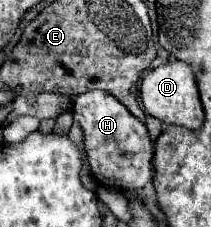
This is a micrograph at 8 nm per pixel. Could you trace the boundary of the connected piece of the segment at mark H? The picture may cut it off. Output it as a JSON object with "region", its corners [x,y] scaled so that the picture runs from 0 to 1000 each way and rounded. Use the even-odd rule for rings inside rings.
{"region":[[[417,401],[389,410],[351,436],[351,533],[370,533],[398,568],[398,621],[417,648],[417,718],[436,736],[436,762],[455,780],[455,797],[483,824],[569,841],[569,850],[607,850],[607,841],[654,841],[673,833],[711,789],[720,789],[720,621],[701,595],[701,568],[682,542],[645,533],[645,515],[521,410],[493,401]]]}

